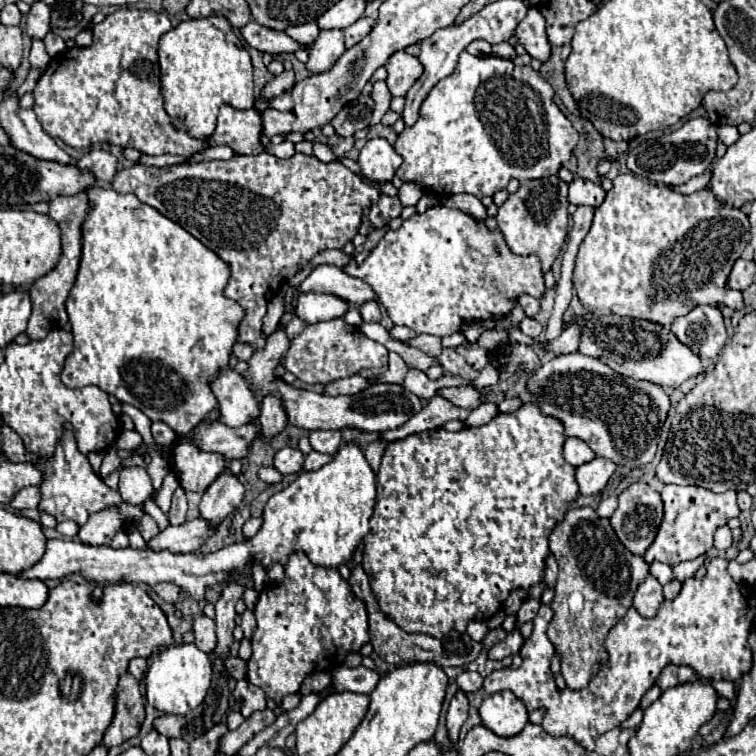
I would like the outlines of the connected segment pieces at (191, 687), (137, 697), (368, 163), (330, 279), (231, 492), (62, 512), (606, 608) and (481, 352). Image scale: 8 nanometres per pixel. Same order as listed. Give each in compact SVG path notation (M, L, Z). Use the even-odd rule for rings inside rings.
M196 644L170 646L150 660L144 678L146 700L162 714L188 714L206 698L210 680L212 680L212 662L206 652L196 648Z
M124 674L118 684L114 720L108 726L102 744L106 748L120 746L122 742L134 738L140 732L142 722L144 722L144 702L142 702L138 682L130 674Z
M372 138L360 150L358 164L370 182L384 182L394 178L398 166L402 164L402 156L398 156L384 138Z
M320 264L310 276L298 286L298 292L326 292L344 298L346 302L360 306L366 300L374 300L374 290L360 278L346 274L342 268L332 264Z
M222 472L202 494L200 516L218 526L230 512L238 508L244 498L244 486L238 476Z
M68 424L64 426L64 434L56 446L54 456L50 460L38 462L38 466L44 472L44 480L40 484L40 492L42 492L40 512L54 516L58 522L74 520L78 526L82 526L86 524L88 516L92 516L94 512L122 504L120 494L104 484L104 480L92 470L88 458L78 450L72 428Z
M590 506L568 510L566 518L550 536L550 550L560 566L560 574L550 602L554 616L548 624L548 638L560 654L560 674L566 686L570 690L580 690L586 688L606 662L606 632L628 612L638 584L646 580L650 572L648 564L618 540L610 520L600 518ZM576 596L580 596L580 602L574 600Z
M456 346L454 352L463 354L467 362L476 370L481 371L490 360L489 352L485 349L465 349L464 346Z

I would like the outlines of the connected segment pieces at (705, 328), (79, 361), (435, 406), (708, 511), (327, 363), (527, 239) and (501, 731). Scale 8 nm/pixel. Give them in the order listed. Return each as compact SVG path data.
M708 304L678 316L672 324L672 332L680 342L690 346L704 360L714 360L728 340L720 306Z
M98 188L98 190L88 190L88 200L92 204L92 210L82 228L80 270L70 290L70 296L66 300L66 312L68 312L72 334L74 334L74 350L66 358L66 364L62 370L62 382L68 388L82 388L82 386L94 384L102 388L104 392L116 396L122 404L136 406L148 418L166 422L174 432L190 432L218 404L218 400L214 400L214 394L210 392L210 384L206 384L206 376L214 376L214 372L220 372L222 368L228 366L230 356L232 356L232 346L238 342L238 326L246 316L246 310L236 300L230 300L224 296L224 288L230 280L230 266L216 252L206 248L198 238L186 232L180 224L168 220L152 206L142 204L134 194L118 194L112 188Z
M440 394L432 396L426 406L416 414L412 416L404 426L396 428L396 430L388 430L388 432L382 432L378 438L380 440L402 440L410 434L418 434L418 432L424 432L425 430L434 430L440 428L448 422L448 420L466 420L470 412L464 410L464 408L458 408L454 404L450 404L446 398L442 398Z
M666 484L662 488L660 496L664 502L664 516L662 516L662 524L658 528L658 536L654 538L654 544L650 544L650 548L644 554L644 560L648 564L658 560L668 566L676 566L678 562L698 558L700 554L704 554L712 548L714 532L720 526L724 526L730 518L740 514L734 490L716 494L706 488L698 488L698 486Z
M334 318L308 324L296 338L292 338L290 350L280 360L280 364L302 382L328 384L338 378L358 374L364 368L384 368L388 364L388 350L364 336L360 328L346 324L344 318Z
M558 176L540 178L524 182L518 192L510 194L508 200L498 208L496 220L498 228L502 230L510 250L514 254L536 254L542 260L542 270L550 270L552 262L556 260L564 240L566 240L566 224L568 224L568 184L562 182Z
M510 690L488 696L480 706L482 724L498 736L516 736L528 724L528 710Z

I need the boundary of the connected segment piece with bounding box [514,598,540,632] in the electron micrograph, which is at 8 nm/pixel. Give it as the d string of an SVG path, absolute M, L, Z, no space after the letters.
M528 598L528 600L520 606L520 610L516 612L516 626L514 626L514 632L518 632L518 630L520 630L520 626L522 626L524 622L530 622L530 620L536 616L538 608L540 608L540 602L538 602L538 600Z

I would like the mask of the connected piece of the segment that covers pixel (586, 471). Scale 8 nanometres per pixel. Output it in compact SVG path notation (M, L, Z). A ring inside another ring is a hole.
M594 458L592 462L578 466L576 468L576 482L580 486L580 494L592 496L592 494L602 492L614 470L616 470L616 464L606 458Z

